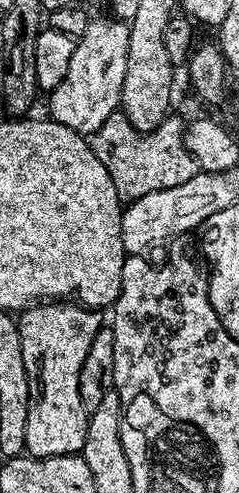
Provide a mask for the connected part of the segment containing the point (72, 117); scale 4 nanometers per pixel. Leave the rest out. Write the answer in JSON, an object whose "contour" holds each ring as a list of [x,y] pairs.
{"contour":[[[117,18],[109,19],[91,19],[88,30],[77,37],[68,74],[64,74],[64,82],[60,82],[60,86],[56,86],[48,94],[49,119],[68,126],[68,130],[83,134],[95,132],[100,130],[100,126],[104,126],[104,121],[111,114],[119,111],[124,74],[128,70],[130,26]]]}

